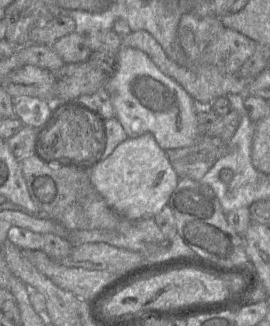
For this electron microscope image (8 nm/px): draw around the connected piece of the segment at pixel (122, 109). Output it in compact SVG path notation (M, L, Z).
M121 47L116 54L116 69L104 88L110 96L115 118L129 138L151 133L163 150L190 147L198 141L195 100L179 83L163 74L143 51Z

